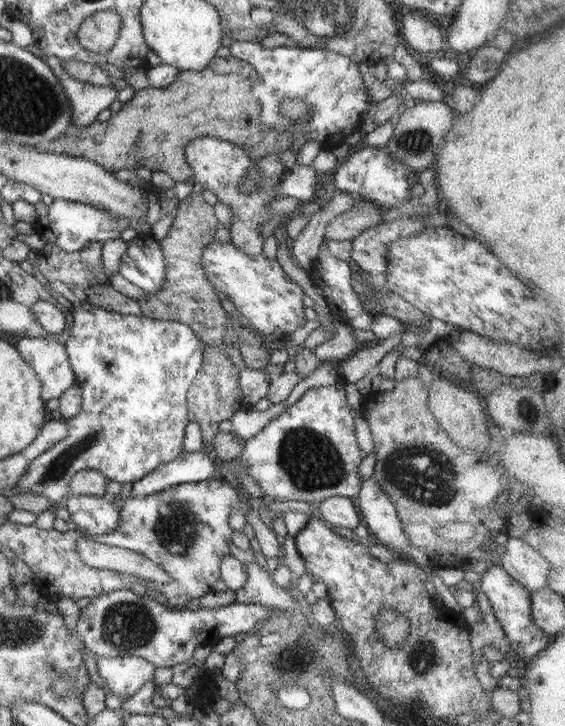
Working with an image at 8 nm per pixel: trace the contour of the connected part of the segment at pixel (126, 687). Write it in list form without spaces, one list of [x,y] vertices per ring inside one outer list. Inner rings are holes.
[[[100,656],[97,666],[105,686],[116,696],[132,697],[146,682],[155,682],[154,664],[139,656]]]

